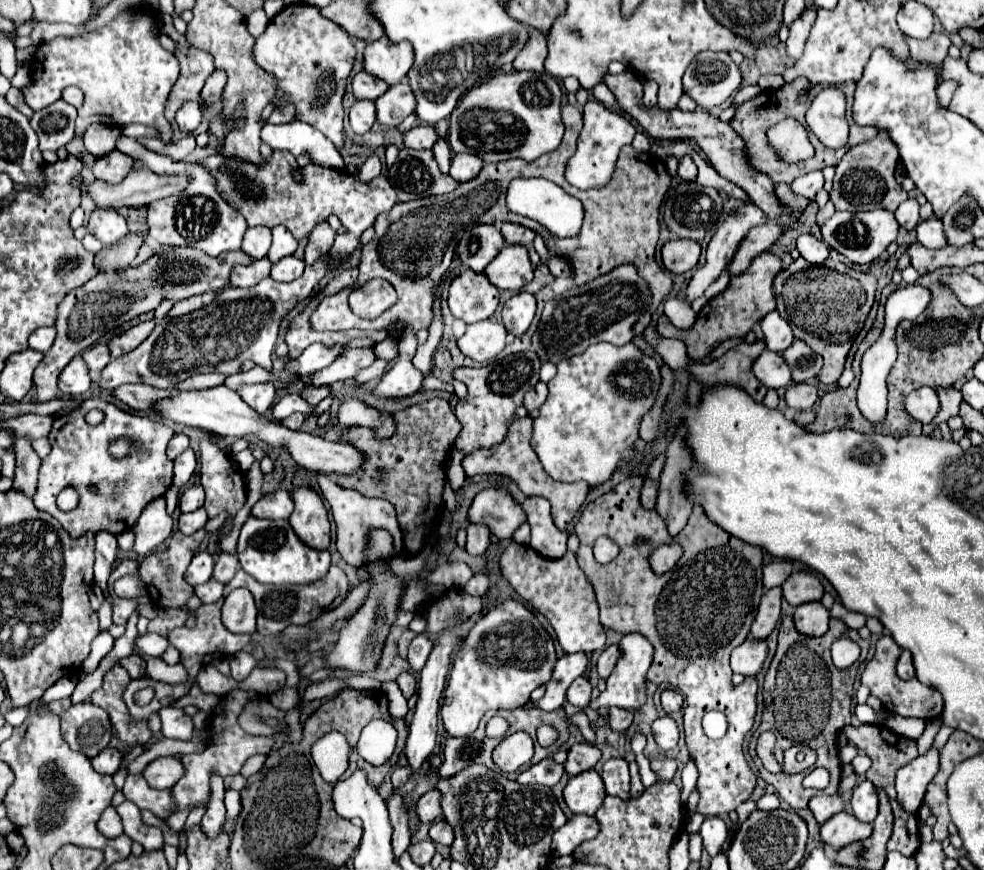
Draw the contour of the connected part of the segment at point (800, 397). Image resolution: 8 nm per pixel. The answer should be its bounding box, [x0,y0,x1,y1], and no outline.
[785,383,817,409]

